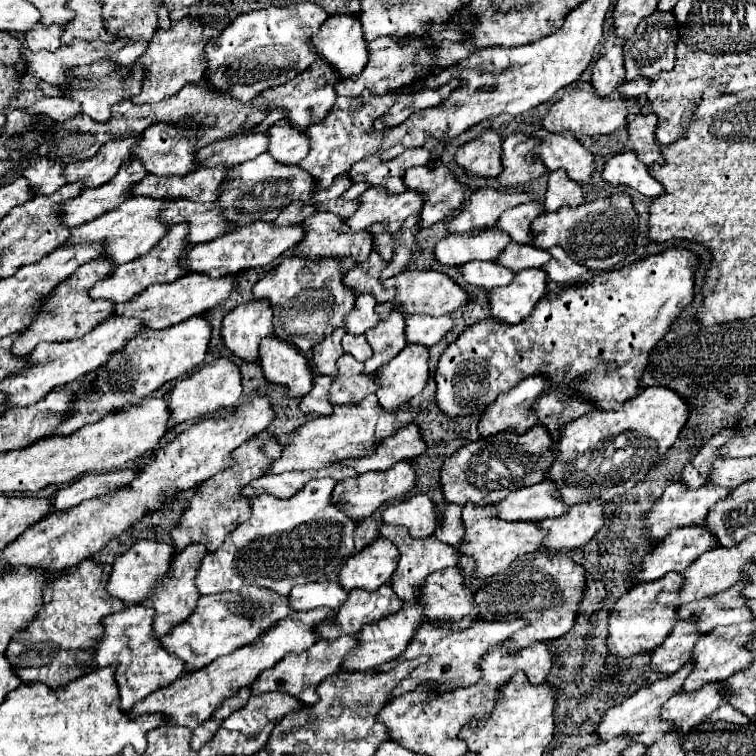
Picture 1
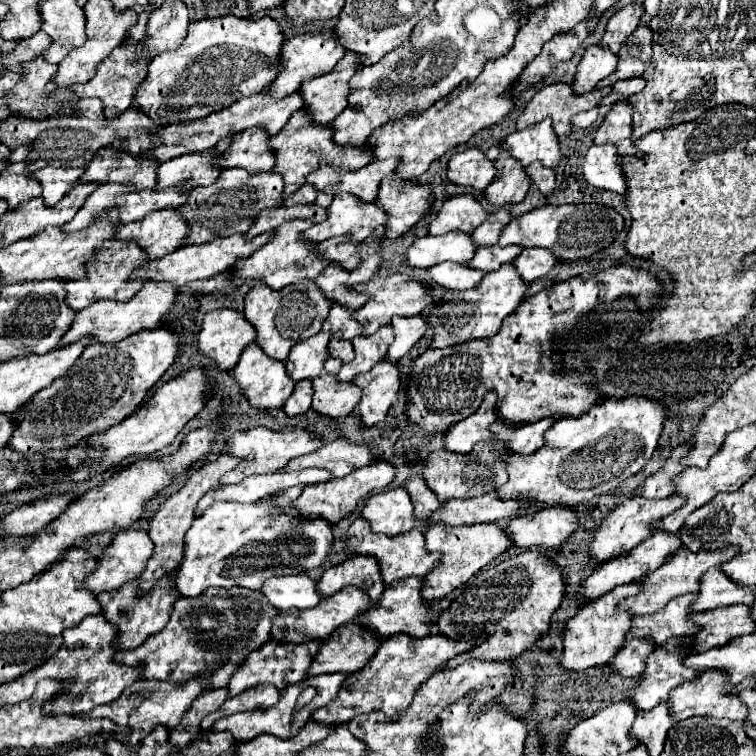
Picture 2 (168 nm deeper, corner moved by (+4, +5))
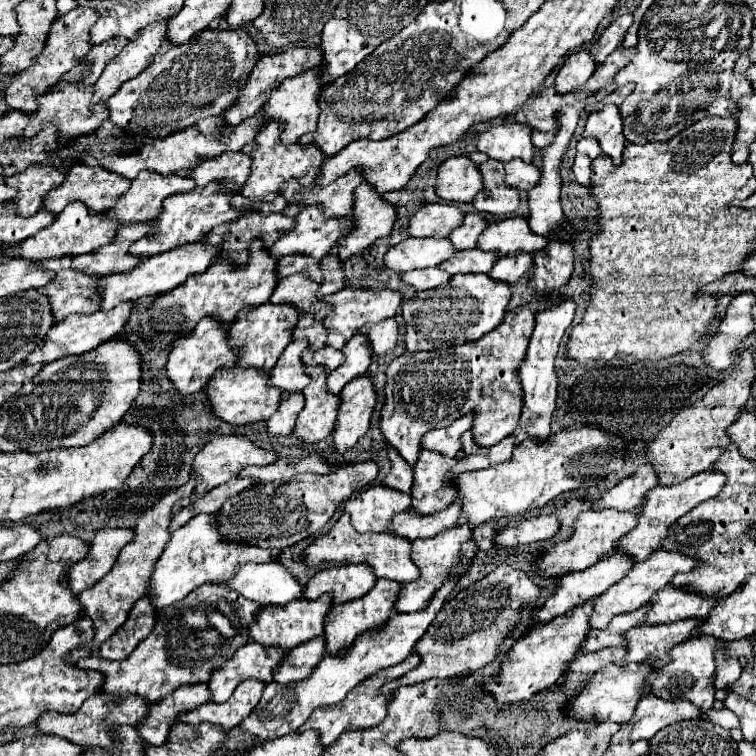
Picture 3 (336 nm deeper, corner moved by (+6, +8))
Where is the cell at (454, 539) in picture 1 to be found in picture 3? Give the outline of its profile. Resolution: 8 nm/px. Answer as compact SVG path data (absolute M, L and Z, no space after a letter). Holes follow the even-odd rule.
M387 445L387 455L391 461L391 473L383 479L381 485L395 487L397 491L409 493L411 485L413 485L413 467L409 463L405 463L405 459L401 459L397 449L393 449L391 445Z

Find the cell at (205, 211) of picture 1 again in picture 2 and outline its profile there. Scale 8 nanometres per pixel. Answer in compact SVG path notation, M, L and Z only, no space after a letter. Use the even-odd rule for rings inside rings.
M155 210L139 222L129 222L119 230L119 240L137 240L151 260L181 248L189 236L189 222L179 210Z

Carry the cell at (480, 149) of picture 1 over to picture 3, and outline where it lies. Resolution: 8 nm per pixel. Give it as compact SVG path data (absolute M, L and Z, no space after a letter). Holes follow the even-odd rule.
M449 157L439 165L435 193L445 203L471 203L479 191L481 173L469 157Z

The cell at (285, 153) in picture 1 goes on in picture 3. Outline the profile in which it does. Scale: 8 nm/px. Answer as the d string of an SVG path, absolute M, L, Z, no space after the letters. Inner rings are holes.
M243 151L221 153L213 159L203 159L189 173L197 187L205 187L209 181L223 181L235 185L233 191L241 191L249 177L249 159Z

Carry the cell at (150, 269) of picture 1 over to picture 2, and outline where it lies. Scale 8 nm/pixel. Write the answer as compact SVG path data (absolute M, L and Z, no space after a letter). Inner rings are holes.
M135 240L107 242L107 246L103 246L103 250L99 250L99 258L95 258L95 262L91 262L91 266L87 266L87 276L83 280L71 280L67 284L67 304L73 310L83 310L83 308L87 308L99 300L127 302L145 284L143 280L131 278L131 274L137 268L141 268L145 262L149 262L147 252Z

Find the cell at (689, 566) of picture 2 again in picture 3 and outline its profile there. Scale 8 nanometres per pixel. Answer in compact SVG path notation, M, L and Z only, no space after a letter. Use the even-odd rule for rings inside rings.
M653 551L645 561L635 563L629 573L615 585L611 585L603 595L599 595L597 599L593 599L593 613L589 617L589 625L593 629L605 629L607 623L611 621L613 615L619 613L627 613L627 611L635 611L639 607L643 607L657 591L661 591L661 587L665 587L667 583L671 583L673 575L679 571L691 571L695 567L695 559L689 559L687 555L677 555L671 551Z

